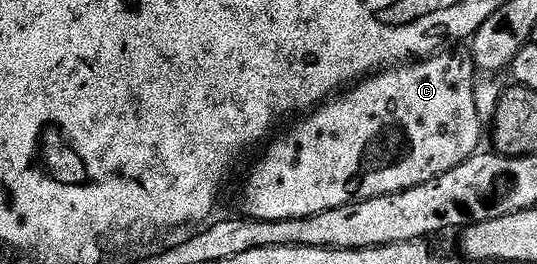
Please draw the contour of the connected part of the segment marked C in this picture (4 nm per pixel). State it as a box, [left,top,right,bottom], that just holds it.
[244,50,483,220]

